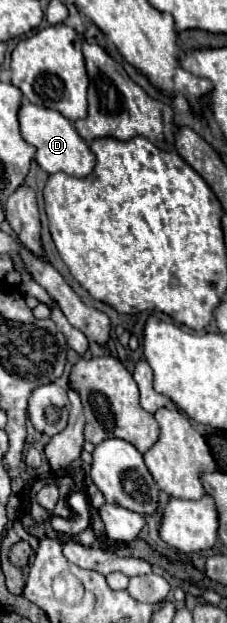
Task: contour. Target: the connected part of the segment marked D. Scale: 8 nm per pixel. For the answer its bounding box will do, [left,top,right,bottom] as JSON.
[19,101,95,177]

